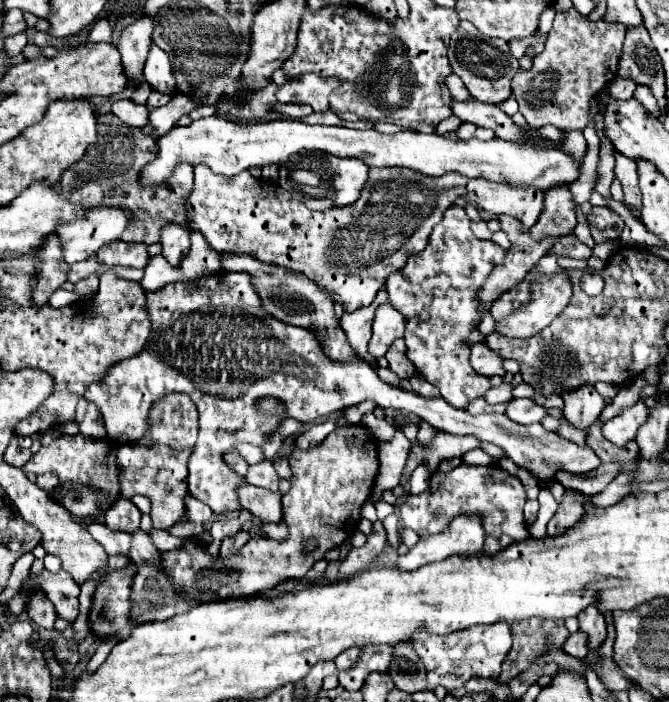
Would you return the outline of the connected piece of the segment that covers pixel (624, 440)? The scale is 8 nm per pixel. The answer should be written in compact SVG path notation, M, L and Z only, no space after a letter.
M636 402L632 408L624 410L616 418L608 420L602 426L602 434L606 440L610 440L614 446L626 446L634 440L638 428L648 420L646 408L642 402Z

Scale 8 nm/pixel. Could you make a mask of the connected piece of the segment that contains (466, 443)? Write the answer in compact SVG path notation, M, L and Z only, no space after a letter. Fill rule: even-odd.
M440 432L428 446L420 446L414 440L402 478L408 480L412 470L420 464L420 460L426 460L430 466L430 472L434 472L436 466L440 464L440 460L462 456L468 450L474 450L478 446L480 446L480 440L476 436L454 436L454 434L444 434L444 432Z

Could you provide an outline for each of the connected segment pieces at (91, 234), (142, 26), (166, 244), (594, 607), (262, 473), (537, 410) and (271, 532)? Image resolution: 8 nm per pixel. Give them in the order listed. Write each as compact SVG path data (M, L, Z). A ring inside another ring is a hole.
M94 208L86 220L58 224L56 234L62 240L64 258L68 264L76 264L96 254L102 246L120 240L122 232L132 220L130 210L122 208Z
M142 16L140 20L136 20L132 26L128 26L120 40L118 40L118 50L122 54L122 64L124 64L124 72L130 78L132 86L138 88L140 82L144 82L142 78L142 66L148 54L148 48L152 44L152 18Z
M168 224L162 228L162 254L170 264L178 264L186 252L190 252L190 230L182 228L180 224Z
M590 604L590 608L584 608L578 614L580 630L584 630L590 636L590 650L596 650L604 638L606 638L606 618L600 612L598 604Z
M264 460L258 466L250 466L250 470L246 474L246 482L252 486L266 488L266 490L278 490L280 478L274 470L274 464L270 460Z
M514 398L506 410L506 416L518 424L534 424L548 416L548 408L536 404L534 400Z
M278 522L278 524L264 524L264 526L260 528L260 532L262 532L264 536L274 538L274 540L284 540L284 538L288 536L288 528L286 528L284 522Z

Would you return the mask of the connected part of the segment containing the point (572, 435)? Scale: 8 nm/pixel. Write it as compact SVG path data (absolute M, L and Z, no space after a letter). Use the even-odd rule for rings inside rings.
M566 424L566 426L562 426L562 428L558 430L558 434L566 436L568 440L572 440L572 442L576 442L576 444L588 446L588 432L586 432L586 430L580 430L580 428L574 428L574 426Z

